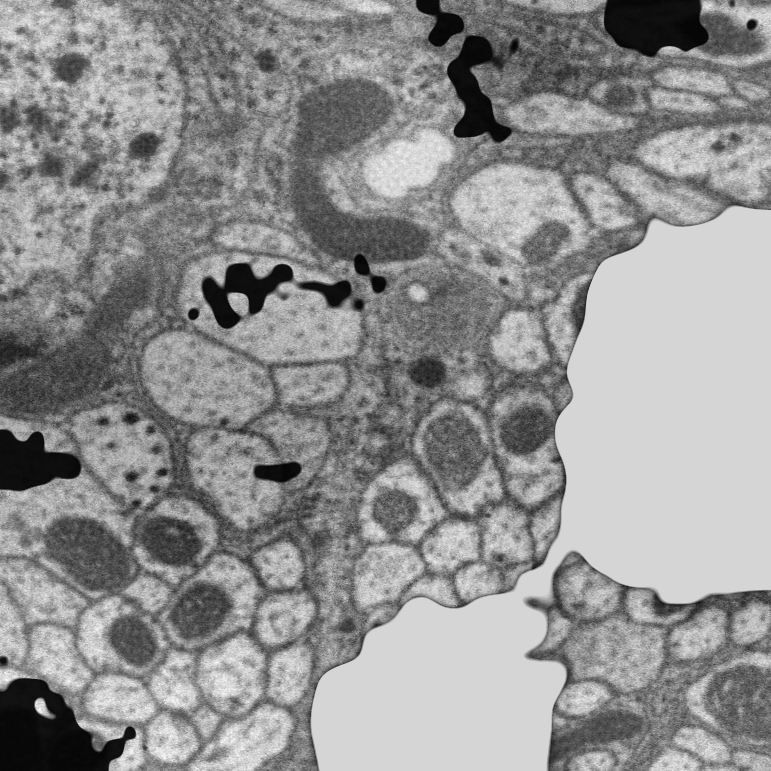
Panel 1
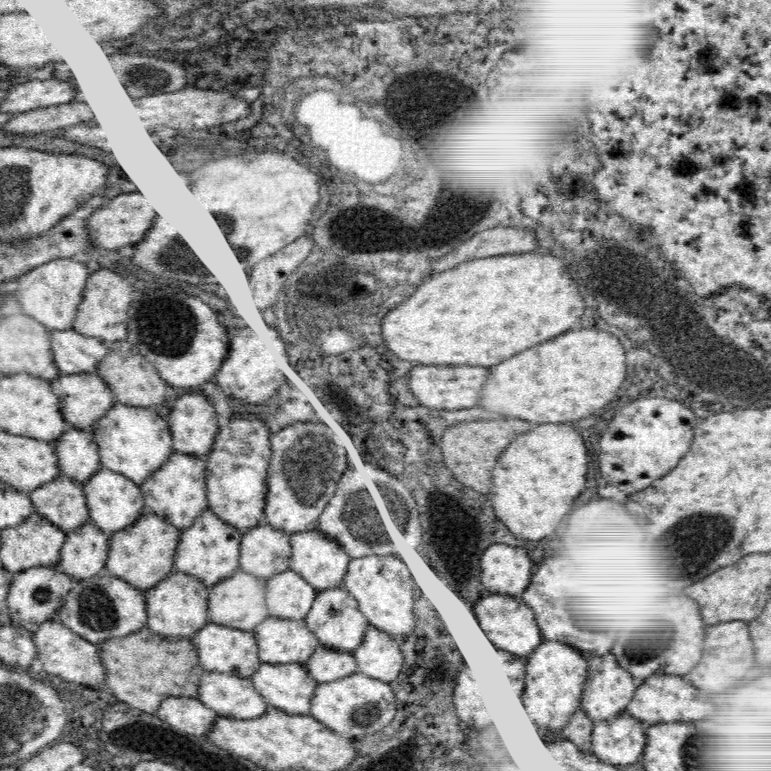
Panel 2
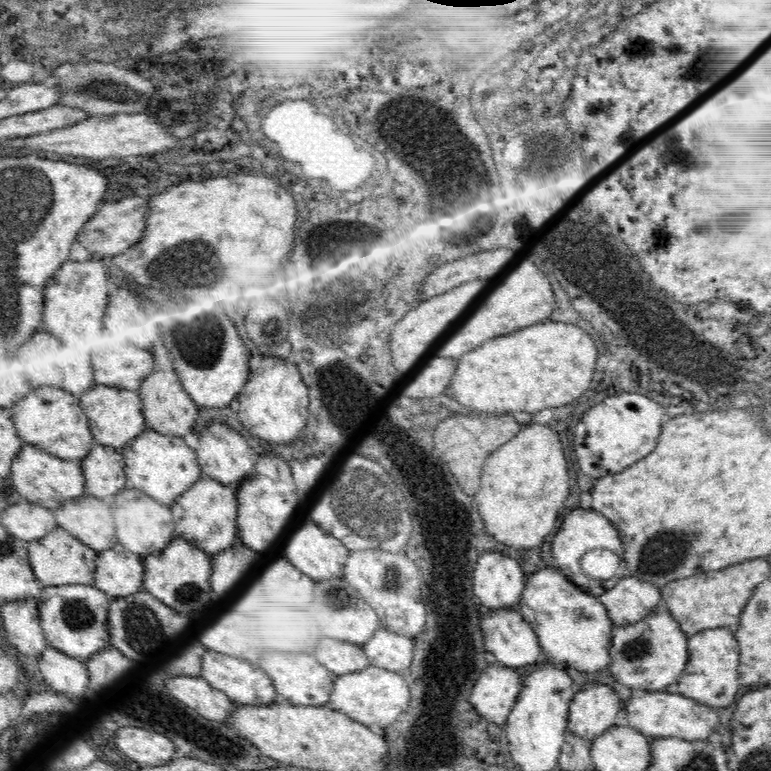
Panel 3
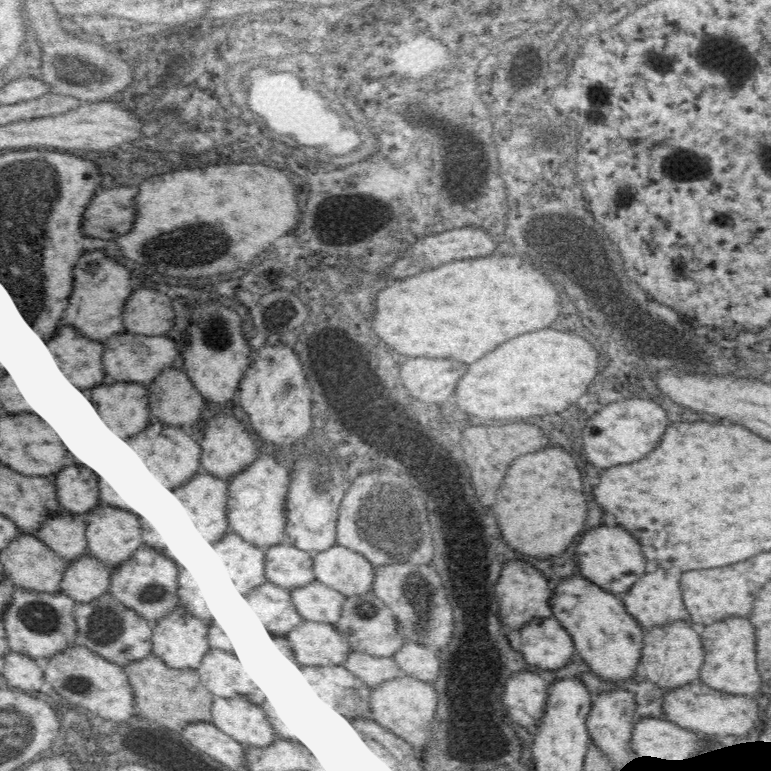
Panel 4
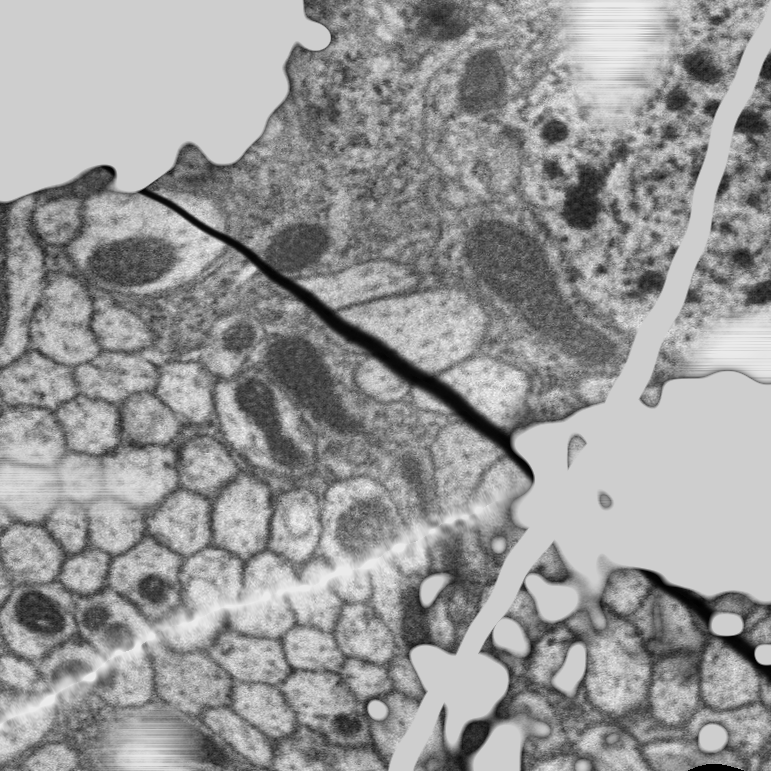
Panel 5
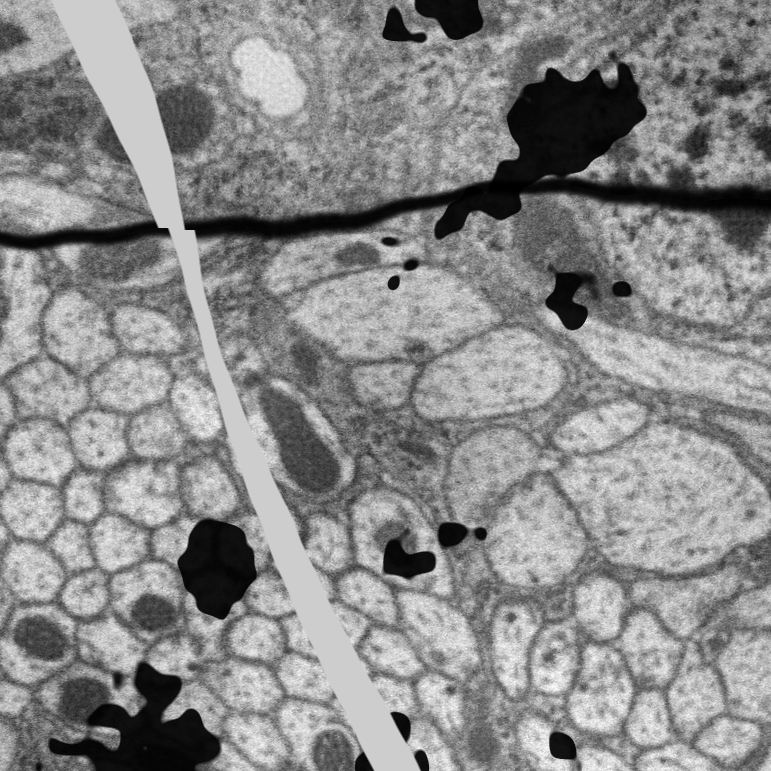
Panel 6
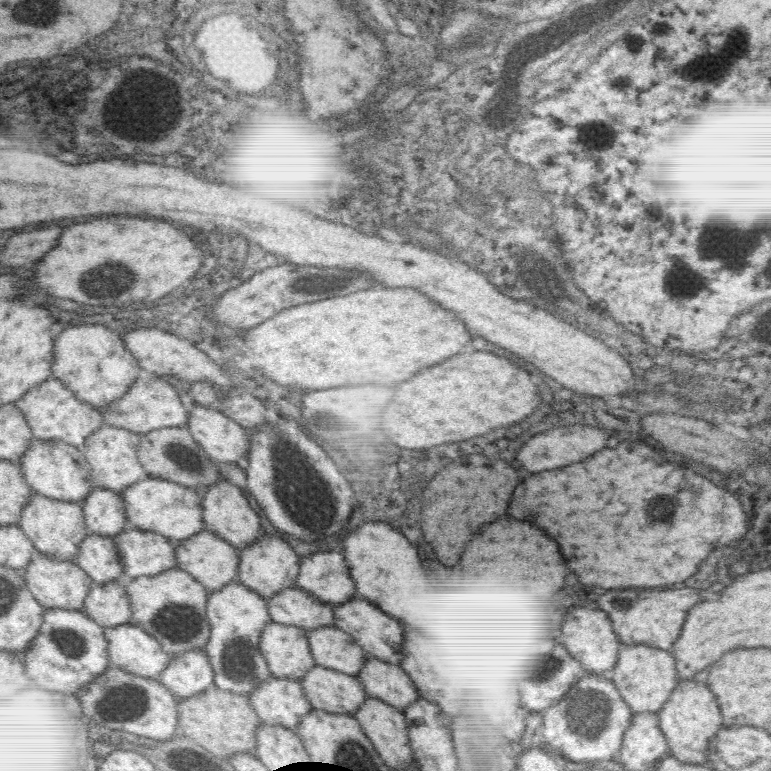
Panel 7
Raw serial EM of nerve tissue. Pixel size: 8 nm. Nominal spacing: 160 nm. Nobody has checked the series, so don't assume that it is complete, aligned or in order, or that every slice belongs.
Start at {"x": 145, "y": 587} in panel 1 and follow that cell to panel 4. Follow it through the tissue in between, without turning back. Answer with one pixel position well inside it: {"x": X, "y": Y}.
{"x": 657, "y": 600}

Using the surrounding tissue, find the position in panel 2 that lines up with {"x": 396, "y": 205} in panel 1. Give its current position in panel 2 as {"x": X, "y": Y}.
{"x": 384, "y": 199}

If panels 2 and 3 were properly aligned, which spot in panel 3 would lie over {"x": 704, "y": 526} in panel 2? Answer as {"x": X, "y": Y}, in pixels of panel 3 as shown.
{"x": 689, "y": 525}

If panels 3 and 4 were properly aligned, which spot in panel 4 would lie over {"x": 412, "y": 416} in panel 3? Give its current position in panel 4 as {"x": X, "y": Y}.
{"x": 438, "y": 419}

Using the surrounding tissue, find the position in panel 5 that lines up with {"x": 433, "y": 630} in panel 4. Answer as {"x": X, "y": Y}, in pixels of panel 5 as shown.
{"x": 419, "y": 628}

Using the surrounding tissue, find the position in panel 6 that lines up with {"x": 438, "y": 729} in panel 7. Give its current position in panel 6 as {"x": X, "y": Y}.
{"x": 458, "y": 717}

